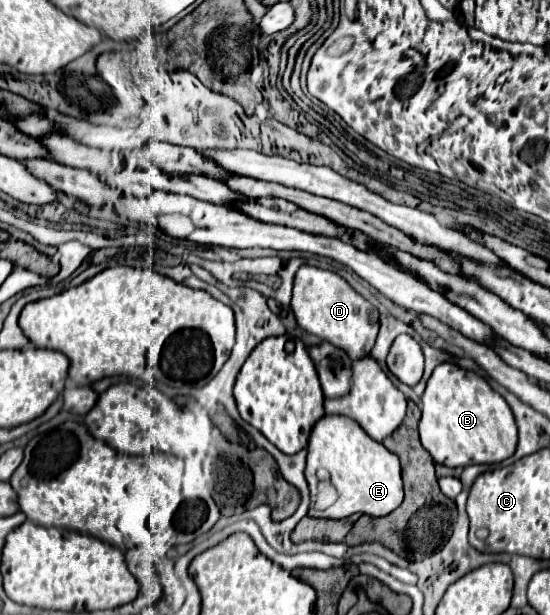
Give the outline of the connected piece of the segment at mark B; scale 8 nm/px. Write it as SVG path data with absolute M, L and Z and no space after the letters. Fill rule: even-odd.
M442 362L426 382L420 402L420 440L436 464L448 468L470 464L500 464L516 450L518 432L506 400L486 380L454 362Z

